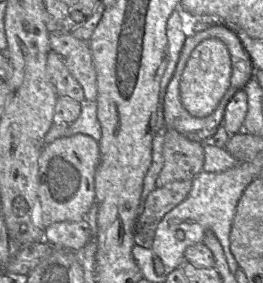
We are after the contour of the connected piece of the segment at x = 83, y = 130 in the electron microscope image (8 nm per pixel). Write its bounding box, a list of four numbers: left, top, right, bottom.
[45,100,101,144]

